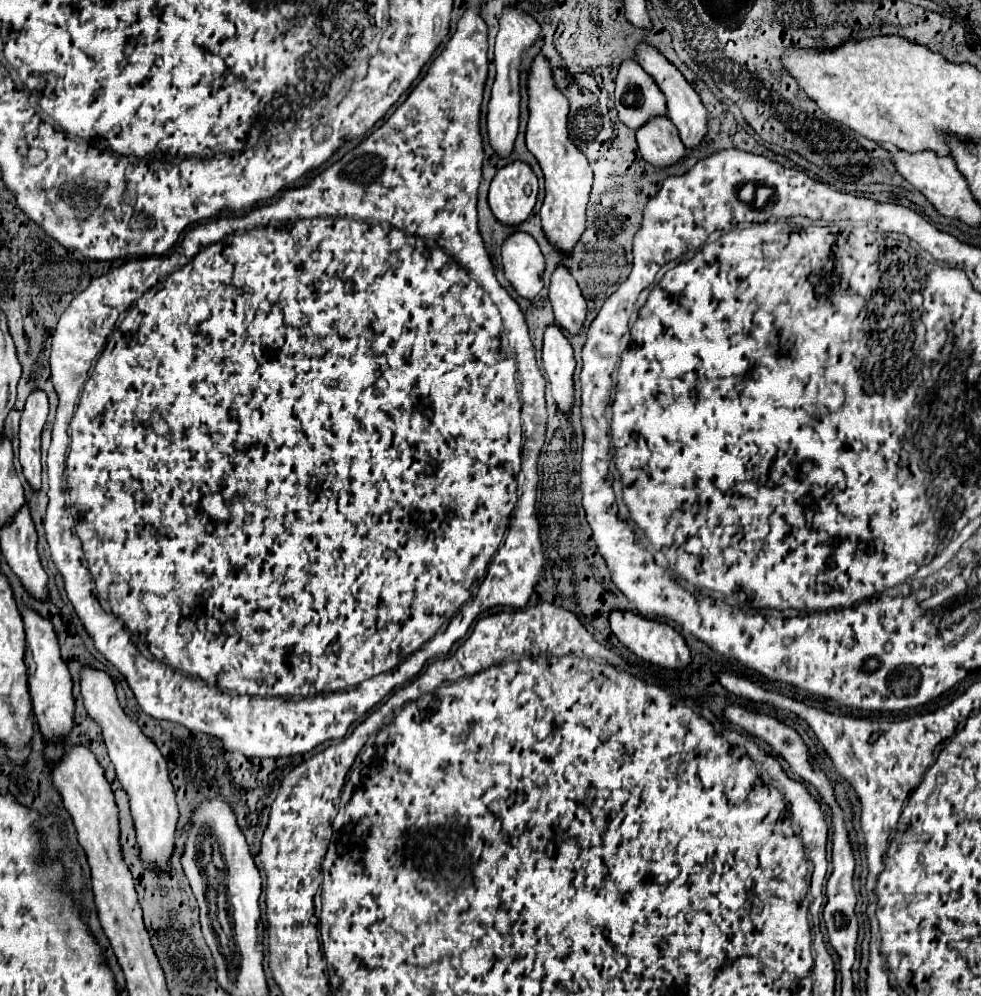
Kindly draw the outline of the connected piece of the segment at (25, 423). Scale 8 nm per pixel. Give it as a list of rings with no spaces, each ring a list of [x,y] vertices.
[[[33,390],[25,402],[19,428],[19,462],[33,490],[41,488],[41,430],[47,422],[49,400],[43,390]]]

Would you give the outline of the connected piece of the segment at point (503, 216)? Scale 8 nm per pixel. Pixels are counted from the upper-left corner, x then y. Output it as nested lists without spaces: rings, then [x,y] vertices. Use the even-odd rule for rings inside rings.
[[[511,162],[495,174],[489,188],[489,206],[503,224],[527,220],[537,200],[537,176],[527,162]]]

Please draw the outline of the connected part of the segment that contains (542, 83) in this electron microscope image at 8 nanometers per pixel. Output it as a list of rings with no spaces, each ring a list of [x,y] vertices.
[[[537,56],[529,74],[529,124],[527,124],[527,148],[539,160],[545,174],[545,202],[541,206],[541,224],[549,242],[569,252],[585,230],[585,206],[589,200],[593,172],[587,158],[573,146],[567,134],[567,98],[553,86],[549,62]]]

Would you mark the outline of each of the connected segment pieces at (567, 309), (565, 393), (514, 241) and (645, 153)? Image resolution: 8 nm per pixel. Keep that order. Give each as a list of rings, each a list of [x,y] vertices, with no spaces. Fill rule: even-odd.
[[[559,264],[551,274],[549,300],[555,312],[557,324],[567,332],[577,334],[585,322],[587,304],[585,304],[585,298],[581,296],[581,290],[575,278],[571,276],[569,268],[563,264]]]
[[[549,324],[543,336],[543,364],[549,388],[557,406],[569,412],[573,404],[573,372],[575,358],[569,340],[557,324]]]
[[[513,232],[503,242],[503,272],[515,292],[533,300],[543,288],[545,260],[535,238],[527,232]]]
[[[657,116],[637,128],[637,144],[641,156],[655,166],[671,166],[685,156],[679,130],[669,116]]]

